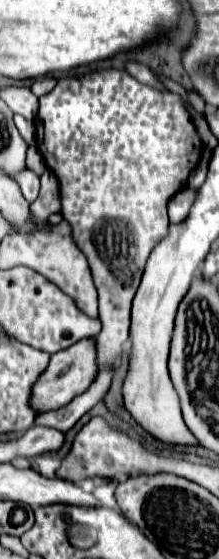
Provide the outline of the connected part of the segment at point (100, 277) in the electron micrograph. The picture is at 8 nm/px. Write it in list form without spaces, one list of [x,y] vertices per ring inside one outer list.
[[[101,70],[83,78],[61,78],[49,94],[39,98],[35,134],[37,148],[61,186],[61,214],[71,224],[75,242],[89,260],[93,282],[99,292],[99,318],[103,322],[103,330],[97,336],[103,374],[99,374],[87,394],[75,396],[67,406],[43,412],[35,418],[35,426],[67,432],[87,410],[103,400],[111,384],[113,366],[123,352],[123,344],[129,340],[131,300],[139,286],[147,254],[159,238],[167,236],[167,202],[173,194],[185,188],[189,172],[201,158],[203,144],[177,94],[157,92],[121,70]]]

